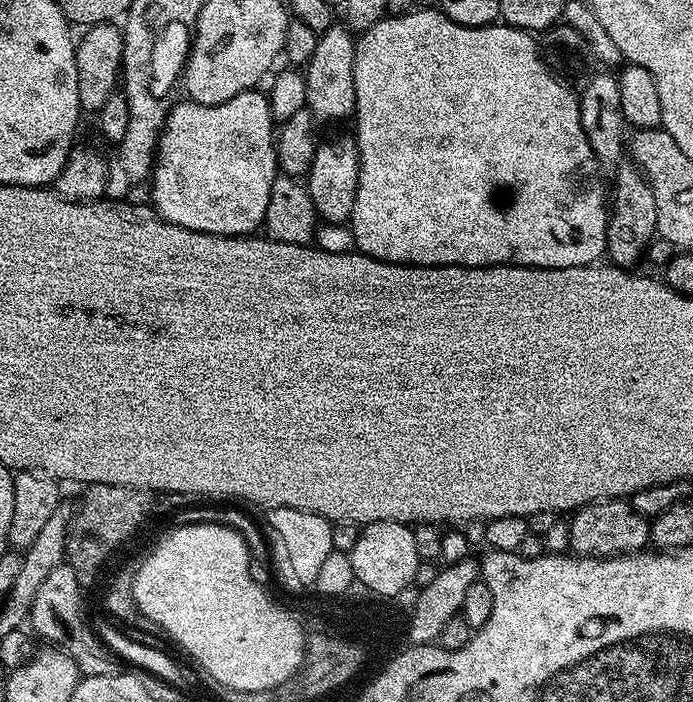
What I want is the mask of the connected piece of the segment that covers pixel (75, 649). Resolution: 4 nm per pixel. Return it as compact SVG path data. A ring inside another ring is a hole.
M67 562L54 566L46 582L42 582L38 594L34 594L34 606L30 617L31 631L37 637L53 636L56 639L53 641L72 656L84 676L118 674L122 670L122 661L105 647L93 631L93 625L88 620L84 621L84 604L80 601L80 592L82 585L78 582L78 574L74 574L72 567Z

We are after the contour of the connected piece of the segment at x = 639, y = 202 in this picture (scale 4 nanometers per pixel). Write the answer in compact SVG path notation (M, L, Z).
M621 163L615 169L616 185L610 188L610 215L608 217L608 246L606 256L616 266L636 266L645 259L649 244L657 239L658 202L654 190L644 177L640 165Z

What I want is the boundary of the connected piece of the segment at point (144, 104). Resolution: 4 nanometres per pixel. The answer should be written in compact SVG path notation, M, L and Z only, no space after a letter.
M124 42L122 46L122 62L120 66L122 69L122 91L130 106L130 122L126 129L126 138L122 138L122 142L115 149L115 152L117 158L120 159L120 168L124 171L125 178L132 184L140 184L143 180L145 183L152 175L152 166L156 158L156 146L160 142L160 133L166 119L166 104L164 108L163 102L156 97L156 92L152 89L154 76L142 74L142 54L136 56L136 52L132 50L130 42Z

